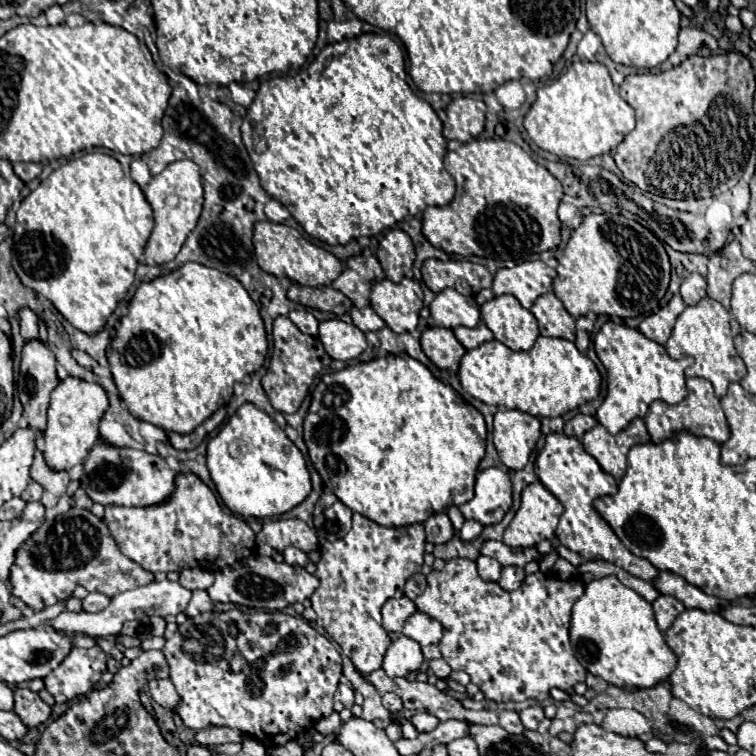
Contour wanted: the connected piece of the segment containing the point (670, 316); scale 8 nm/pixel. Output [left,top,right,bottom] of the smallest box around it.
[638,293,686,345]

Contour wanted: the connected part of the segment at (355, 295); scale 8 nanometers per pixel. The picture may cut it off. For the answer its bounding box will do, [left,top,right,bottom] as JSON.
[332,253,384,309]

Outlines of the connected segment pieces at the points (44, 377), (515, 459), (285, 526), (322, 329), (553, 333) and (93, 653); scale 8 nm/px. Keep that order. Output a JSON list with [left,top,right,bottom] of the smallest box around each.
[[18,339,60,431],[492,409,540,469],[256,519,318,555],[318,319,366,361],[530,291,574,341],[44,645,108,703]]

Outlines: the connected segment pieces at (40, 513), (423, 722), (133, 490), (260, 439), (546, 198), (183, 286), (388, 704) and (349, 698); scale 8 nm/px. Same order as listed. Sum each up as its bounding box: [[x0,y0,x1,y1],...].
[[20,503,44,521],[410,713,440,733],[80,439,176,507],[206,403,312,517],[422,139,562,263],[106,263,268,435],[382,693,402,713],[334,685,354,712]]

